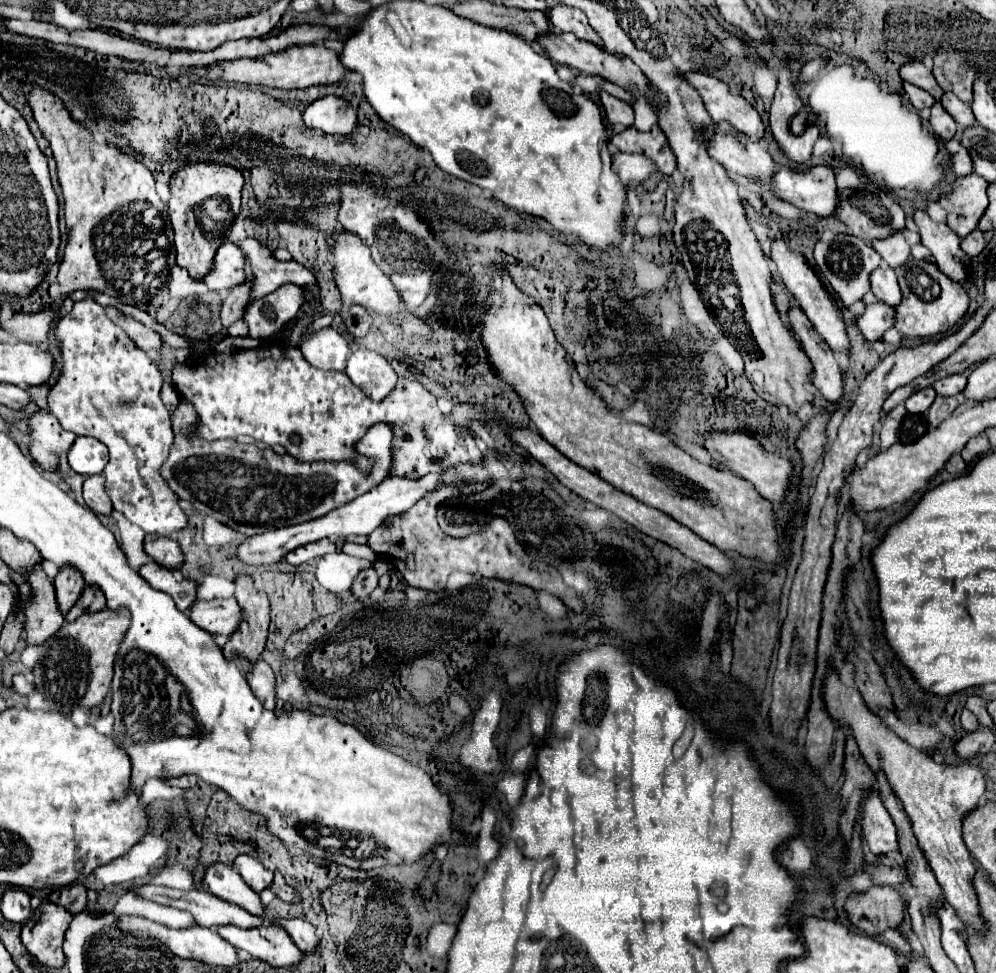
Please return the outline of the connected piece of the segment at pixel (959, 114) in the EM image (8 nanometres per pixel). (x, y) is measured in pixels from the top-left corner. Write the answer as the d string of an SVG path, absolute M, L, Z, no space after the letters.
M944 92L944 96L940 98L940 104L942 104L942 108L956 120L956 124L960 126L960 128L968 128L968 126L972 126L976 120L974 120L974 114L972 114L972 110L970 110L970 104L964 104L964 102L960 102L952 92Z

